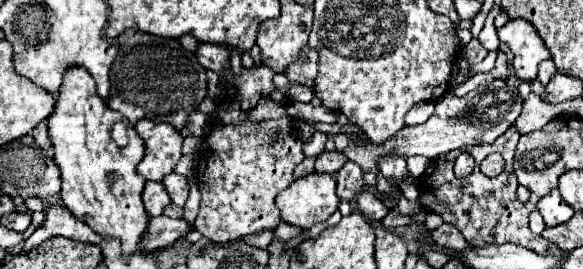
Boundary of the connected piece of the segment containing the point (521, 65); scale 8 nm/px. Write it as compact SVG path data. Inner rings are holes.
M511 19L497 33L499 39L511 47L515 75L523 81L535 79L539 63L551 59L537 29L525 19Z

